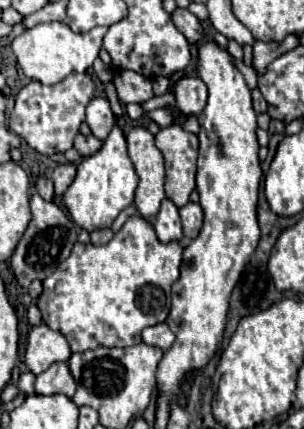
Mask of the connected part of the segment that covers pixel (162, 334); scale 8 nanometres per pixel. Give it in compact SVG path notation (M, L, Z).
M159 323L159 325L153 325L153 327L147 327L143 333L143 343L147 345L153 345L153 347L159 347L161 351L167 351L173 341L175 341L175 335L171 333L171 329L167 327L167 323Z

